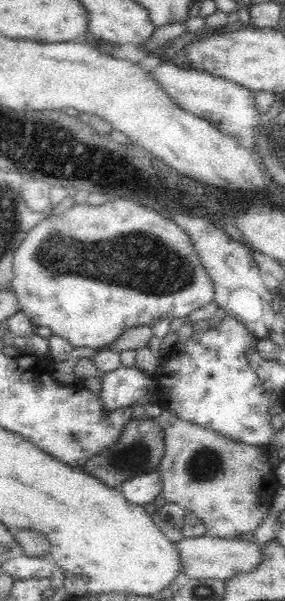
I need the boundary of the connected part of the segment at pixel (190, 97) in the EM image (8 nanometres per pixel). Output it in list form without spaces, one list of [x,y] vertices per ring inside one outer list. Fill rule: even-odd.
[[[159,61],[157,67],[153,68],[151,75],[158,81],[158,84],[174,99],[176,105],[185,112],[190,112],[218,128],[225,136],[232,136],[234,139],[240,136],[242,128],[259,128],[262,113],[259,113],[256,93],[249,88],[240,86],[232,81],[215,77],[206,72],[194,69],[182,69],[170,61]]]

